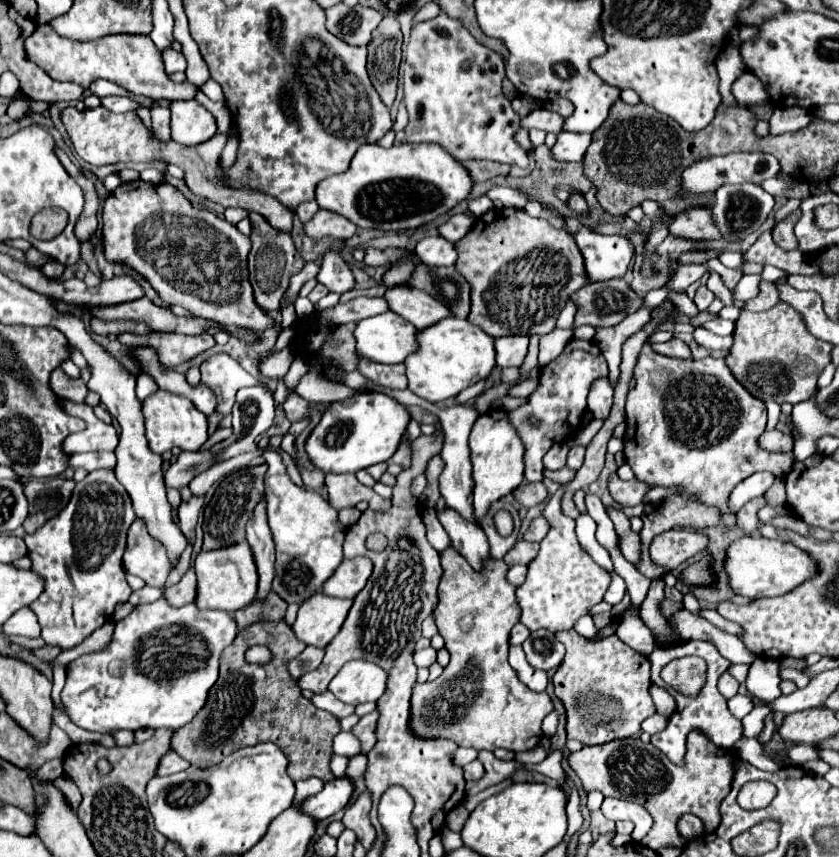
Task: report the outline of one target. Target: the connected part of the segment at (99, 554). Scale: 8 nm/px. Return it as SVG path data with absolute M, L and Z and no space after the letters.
M97 469L91 471L81 483L77 483L69 505L49 519L39 533L27 535L25 543L31 557L31 571L39 573L45 581L45 589L39 599L31 605L35 615L39 617L41 637L47 645L55 645L65 649L73 649L83 643L97 627L111 619L115 605L125 603L131 595L131 587L125 581L125 571L121 565L121 557L125 551L125 537L131 521L135 519L135 511L131 509L131 499L123 485L119 485L113 469Z

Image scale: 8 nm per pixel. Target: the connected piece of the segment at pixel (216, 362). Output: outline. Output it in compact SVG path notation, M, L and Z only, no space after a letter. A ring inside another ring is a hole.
M219 353L201 365L201 383L215 393L218 401L215 411L221 415L229 415L239 387L261 385L267 389L265 383L251 377L235 359L225 353Z

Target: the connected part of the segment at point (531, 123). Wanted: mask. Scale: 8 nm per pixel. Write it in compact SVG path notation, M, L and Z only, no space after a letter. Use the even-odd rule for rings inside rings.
M535 109L521 119L521 127L541 129L541 131L547 131L547 133L551 133L551 131L559 133L561 125L563 125L563 117L553 113L553 111L547 111L547 109Z

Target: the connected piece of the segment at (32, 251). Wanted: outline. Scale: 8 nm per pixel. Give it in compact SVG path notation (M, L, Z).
M31 247L28 251L25 252L25 257L28 263L34 264L38 267L42 267L47 262L53 260L51 257L41 254L34 247Z

